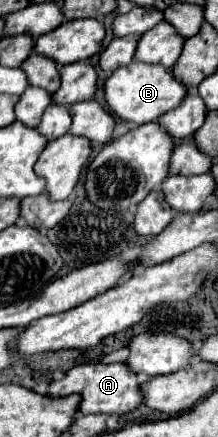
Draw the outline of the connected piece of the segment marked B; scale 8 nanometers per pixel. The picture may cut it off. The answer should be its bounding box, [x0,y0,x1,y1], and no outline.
[105,62,187,124]

